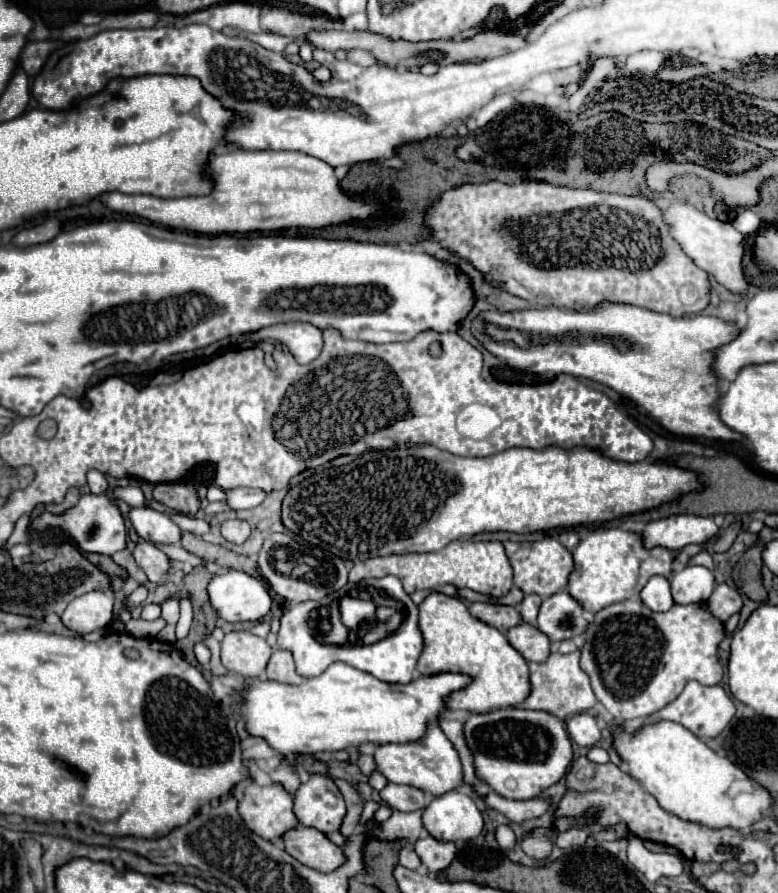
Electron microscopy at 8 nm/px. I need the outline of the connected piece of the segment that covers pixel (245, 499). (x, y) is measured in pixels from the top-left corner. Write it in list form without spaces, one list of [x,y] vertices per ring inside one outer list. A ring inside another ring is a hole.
[[[233,488],[227,490],[227,504],[233,510],[243,510],[243,508],[255,508],[265,500],[267,492],[259,488]]]

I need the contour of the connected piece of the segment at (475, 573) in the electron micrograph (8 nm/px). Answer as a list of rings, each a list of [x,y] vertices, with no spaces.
[[[455,540],[439,552],[409,552],[401,556],[383,556],[357,562],[348,575],[348,581],[358,584],[367,578],[383,578],[387,574],[397,576],[407,592],[413,590],[439,590],[445,584],[457,588],[471,588],[489,596],[503,596],[513,586],[513,568],[505,554],[501,542],[475,542],[475,540]]]

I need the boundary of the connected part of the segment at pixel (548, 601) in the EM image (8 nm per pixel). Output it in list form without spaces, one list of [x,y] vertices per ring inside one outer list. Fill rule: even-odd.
[[[561,590],[543,600],[537,630],[541,630],[551,642],[561,642],[575,638],[587,630],[587,620],[583,618],[583,606],[567,590]]]

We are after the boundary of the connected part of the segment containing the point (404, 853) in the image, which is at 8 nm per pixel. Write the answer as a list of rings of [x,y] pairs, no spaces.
[[[405,846],[405,848],[401,850],[401,854],[399,854],[399,864],[405,866],[405,868],[409,868],[409,870],[417,870],[421,862],[419,862],[415,850],[409,848],[409,846]]]

